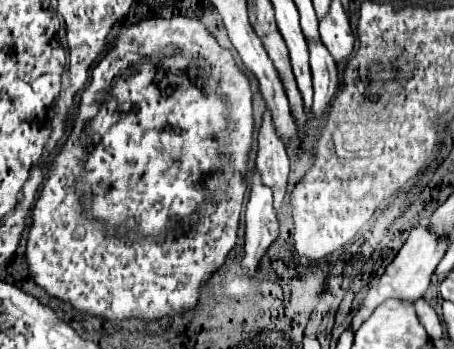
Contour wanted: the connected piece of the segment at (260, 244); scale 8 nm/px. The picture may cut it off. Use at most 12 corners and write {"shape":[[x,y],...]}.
{"shape":[[252,171],[244,267],[254,273],[278,237],[272,189]]}

